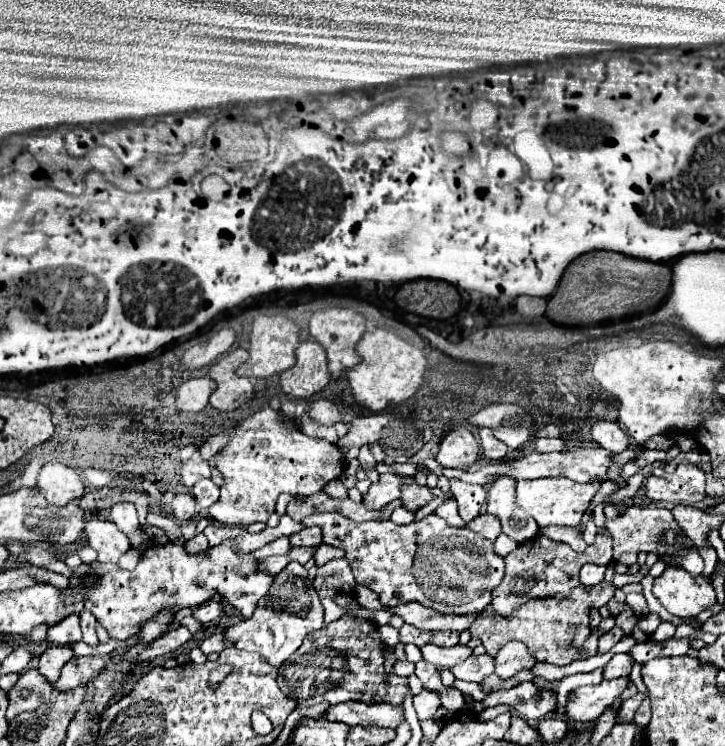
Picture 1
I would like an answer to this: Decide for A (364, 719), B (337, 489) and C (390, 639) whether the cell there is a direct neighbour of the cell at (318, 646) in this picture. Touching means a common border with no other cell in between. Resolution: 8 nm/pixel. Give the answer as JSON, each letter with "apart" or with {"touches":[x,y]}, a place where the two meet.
{"A":{"touches":[365,703]},"B":"apart","C":{"touches":[378,636]}}

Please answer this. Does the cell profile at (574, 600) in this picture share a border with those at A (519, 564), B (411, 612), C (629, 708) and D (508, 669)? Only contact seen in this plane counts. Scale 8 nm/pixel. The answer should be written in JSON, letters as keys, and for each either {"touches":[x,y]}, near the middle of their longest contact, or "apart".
{"A":{"touches":[531,599]},"B":{"touches":[473,621]},"C":"apart","D":{"touches":[522,643]}}

